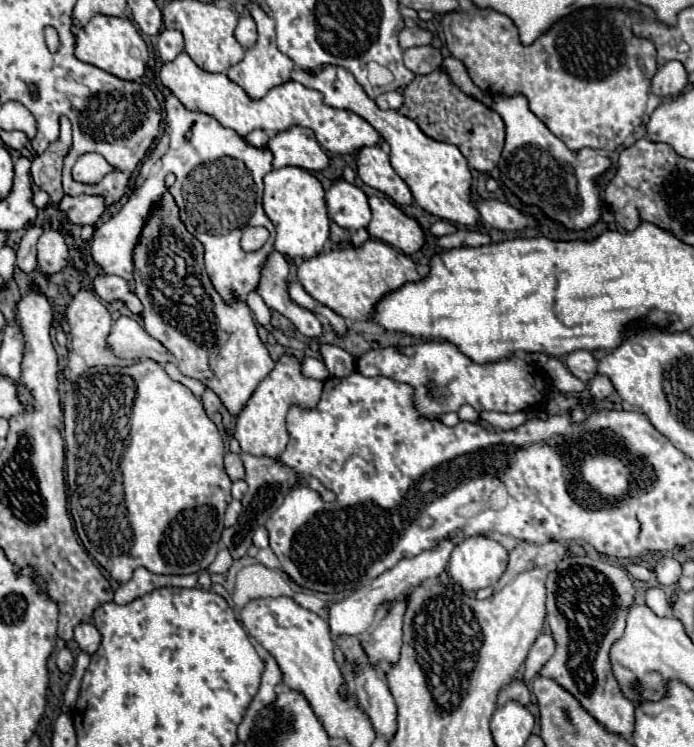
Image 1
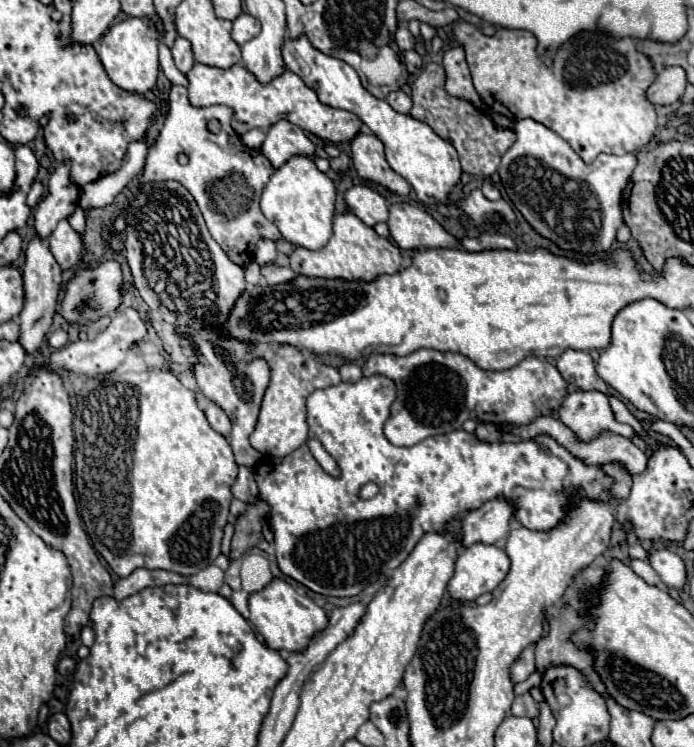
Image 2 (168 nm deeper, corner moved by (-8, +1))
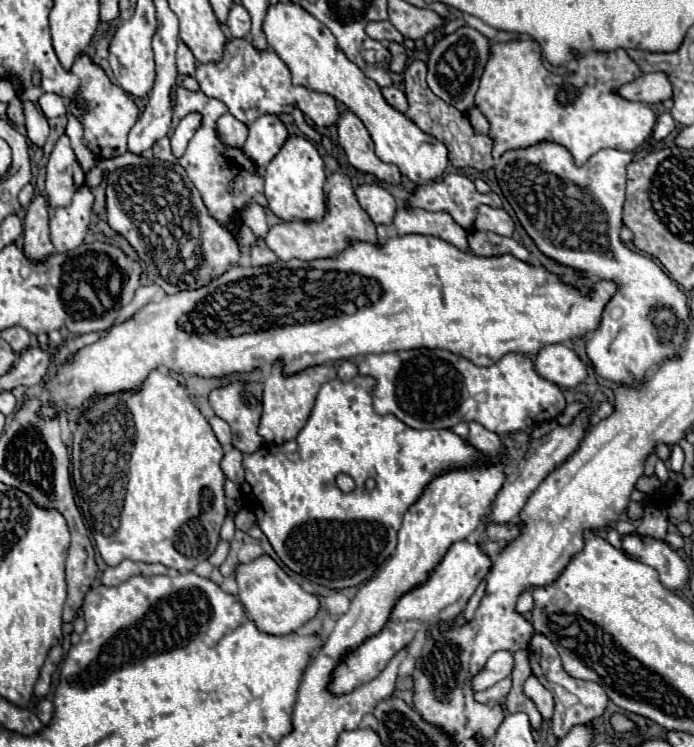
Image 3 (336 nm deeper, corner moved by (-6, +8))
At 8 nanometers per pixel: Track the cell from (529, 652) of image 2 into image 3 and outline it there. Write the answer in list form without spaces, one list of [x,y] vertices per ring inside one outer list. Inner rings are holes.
[[[498,651],[498,653],[494,653],[494,655],[486,661],[486,665],[478,671],[478,675],[472,677],[472,689],[474,689],[474,691],[484,691],[484,689],[492,687],[494,683],[498,683],[500,679],[504,679],[504,677],[510,675],[512,665],[514,665],[512,653],[508,653],[508,651]]]

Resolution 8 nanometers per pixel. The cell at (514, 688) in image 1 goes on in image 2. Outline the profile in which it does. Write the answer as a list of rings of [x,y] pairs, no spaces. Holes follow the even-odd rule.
[[[526,692],[526,694],[520,694],[514,698],[514,704],[512,704],[512,714],[514,716],[528,716],[528,718],[536,718],[538,716],[538,704],[532,700],[532,696]]]

